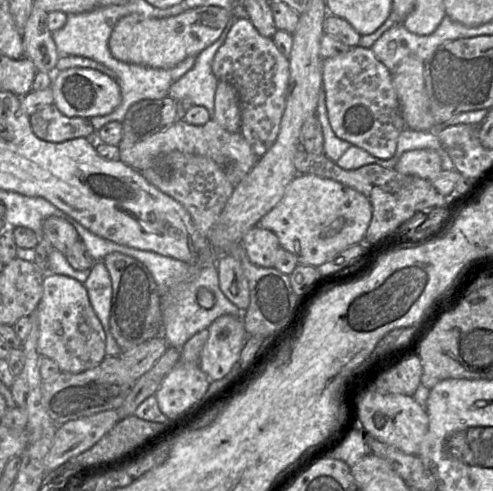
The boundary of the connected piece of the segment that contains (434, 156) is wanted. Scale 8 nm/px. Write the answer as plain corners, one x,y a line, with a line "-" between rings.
415,149
404,152
394,169
402,174
435,179
442,171
441,157
432,149

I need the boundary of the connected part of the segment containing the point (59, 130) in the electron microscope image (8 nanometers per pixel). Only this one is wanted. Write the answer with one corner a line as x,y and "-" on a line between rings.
54,103
30,115
30,123
38,138
53,143
80,137
94,138
97,133
90,118
68,117

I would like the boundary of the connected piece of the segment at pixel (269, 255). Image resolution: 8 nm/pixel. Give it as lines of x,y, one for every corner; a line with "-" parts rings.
255,225
244,234
241,245
253,264
261,267
274,266
280,245
277,235
271,230

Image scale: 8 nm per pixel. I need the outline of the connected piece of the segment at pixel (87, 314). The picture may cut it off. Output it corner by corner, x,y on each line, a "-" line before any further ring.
46,274
37,317
39,353
54,360
61,372
83,372
97,366
106,357
104,329
91,306
84,284
76,279
60,274

